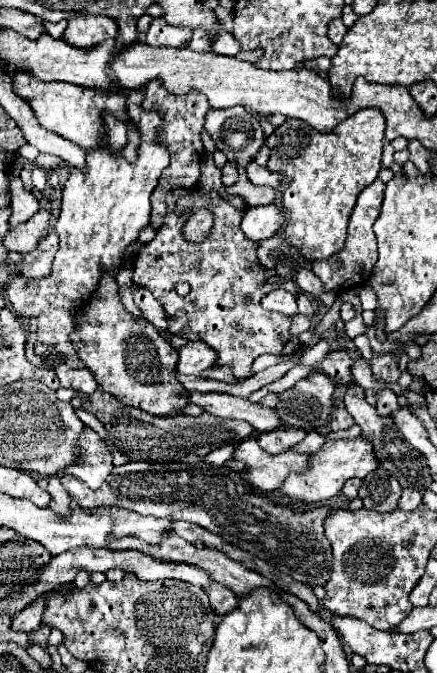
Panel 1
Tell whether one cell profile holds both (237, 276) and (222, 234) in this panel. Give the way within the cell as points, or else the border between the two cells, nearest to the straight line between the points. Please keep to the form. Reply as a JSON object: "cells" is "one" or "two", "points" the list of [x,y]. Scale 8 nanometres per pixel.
{"cells":"one","points":[[234,252]]}

